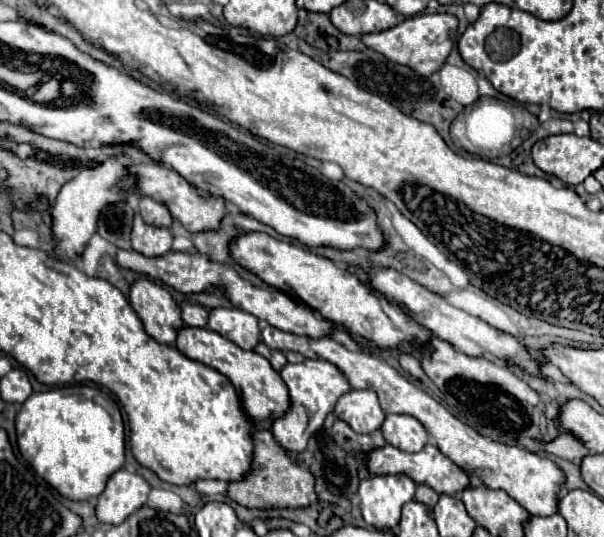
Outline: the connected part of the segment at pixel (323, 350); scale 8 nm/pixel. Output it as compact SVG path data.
M265 326L261 330L261 336L269 348L275 348L281 352L295 350L295 352L303 354L305 358L319 358L319 360L327 360L327 362L335 364L341 370L341 374L347 378L351 388L373 390L379 396L381 408L387 414L395 412L395 414L415 416L425 426L425 430L435 438L437 448L447 458L451 458L457 466L467 470L475 482L481 482L493 490L505 490L531 516L551 516L551 514L559 512L561 488L567 482L567 478L565 478L565 472L555 462L551 462L549 458L543 458L539 454L533 454L525 448L499 444L499 442L493 442L491 438L477 434L471 426L463 424L459 418L449 414L449 410L443 404L439 404L427 392L423 392L415 384L411 384L405 376L401 376L385 360L371 356L371 354L365 354L365 352L347 350L345 346L337 344L329 336L323 336L317 340L317 338L309 338L309 336L297 336L291 332L283 332L283 330L273 328L273 326Z

